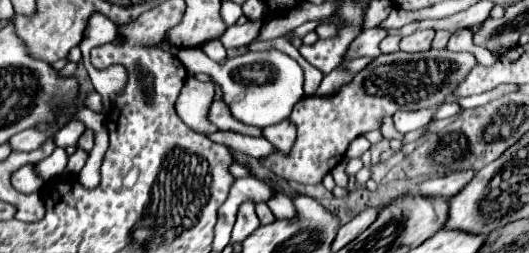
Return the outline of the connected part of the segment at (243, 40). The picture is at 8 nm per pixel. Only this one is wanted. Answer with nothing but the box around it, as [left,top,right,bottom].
[221,21,263,49]

